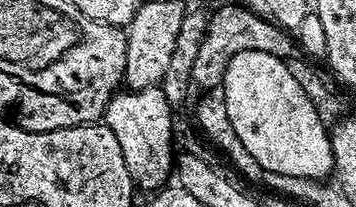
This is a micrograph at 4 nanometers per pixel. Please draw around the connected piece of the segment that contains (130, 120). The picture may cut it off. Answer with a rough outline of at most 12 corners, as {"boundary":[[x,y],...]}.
{"boundary":[[159,85],[104,111],[137,189],[173,175],[173,110]]}

